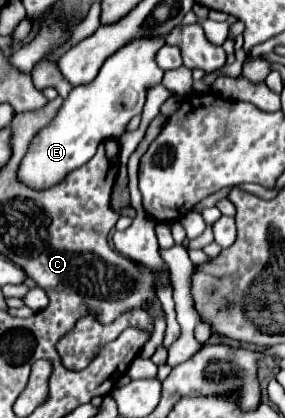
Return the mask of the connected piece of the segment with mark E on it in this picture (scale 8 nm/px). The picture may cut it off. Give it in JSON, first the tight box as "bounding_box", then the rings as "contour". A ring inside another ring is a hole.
{"bounding_box":[19,37,165,189],"contour":[[[139,37],[119,53],[113,53],[101,67],[99,75],[87,83],[73,87],[71,95],[65,99],[57,117],[35,137],[29,153],[19,165],[19,177],[33,189],[47,189],[59,183],[69,171],[85,165],[99,143],[105,139],[119,139],[129,121],[143,111],[147,91],[161,83],[163,69],[155,65],[155,53],[165,45],[165,37]]]}

